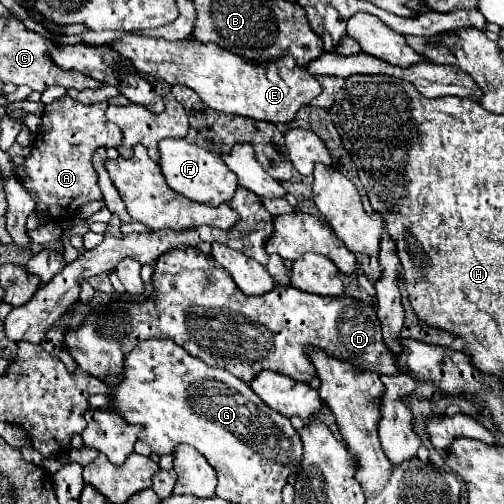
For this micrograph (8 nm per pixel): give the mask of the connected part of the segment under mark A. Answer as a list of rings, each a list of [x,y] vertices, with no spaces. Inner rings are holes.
[[[68,96],[46,104],[42,114],[42,126],[36,134],[36,140],[32,142],[32,154],[26,158],[24,166],[16,166],[32,198],[40,198],[46,202],[50,218],[54,222],[72,218],[74,212],[78,212],[80,206],[86,202],[102,200],[98,178],[92,166],[92,154],[100,146],[120,144],[120,128],[106,120],[106,108],[108,102],[80,104]]]

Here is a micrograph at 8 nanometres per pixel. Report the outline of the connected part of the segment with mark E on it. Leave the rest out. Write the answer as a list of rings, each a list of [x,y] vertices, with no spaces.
[[[128,34],[122,40],[118,40],[114,44],[114,50],[118,54],[122,54],[124,58],[130,58],[132,64],[136,66],[136,70],[140,70],[140,74],[144,74],[144,76],[152,74],[152,76],[162,78],[168,84],[184,84],[184,86],[192,88],[202,98],[202,102],[208,104],[212,110],[218,110],[224,114],[248,116],[248,118],[264,120],[264,122],[272,122],[272,124],[290,124],[296,118],[296,112],[302,106],[308,106],[322,92],[322,86],[318,84],[318,80],[306,68],[298,66],[296,60],[288,54],[282,58],[276,58],[272,62],[252,64],[228,50],[220,50],[220,46],[216,46],[216,44],[202,44],[196,40],[168,42],[162,38],[146,38],[146,36],[134,36],[134,34]]]

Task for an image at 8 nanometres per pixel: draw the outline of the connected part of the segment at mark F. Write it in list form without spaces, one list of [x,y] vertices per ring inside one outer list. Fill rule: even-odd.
[[[172,138],[160,140],[158,150],[160,150],[158,166],[160,166],[162,176],[166,178],[168,186],[174,192],[180,192],[194,202],[204,202],[210,206],[220,206],[222,202],[232,200],[232,196],[238,188],[238,178],[236,178],[236,174],[232,174],[232,170],[224,164],[224,160],[220,156],[216,156],[200,146],[194,146],[186,140],[172,140]]]

